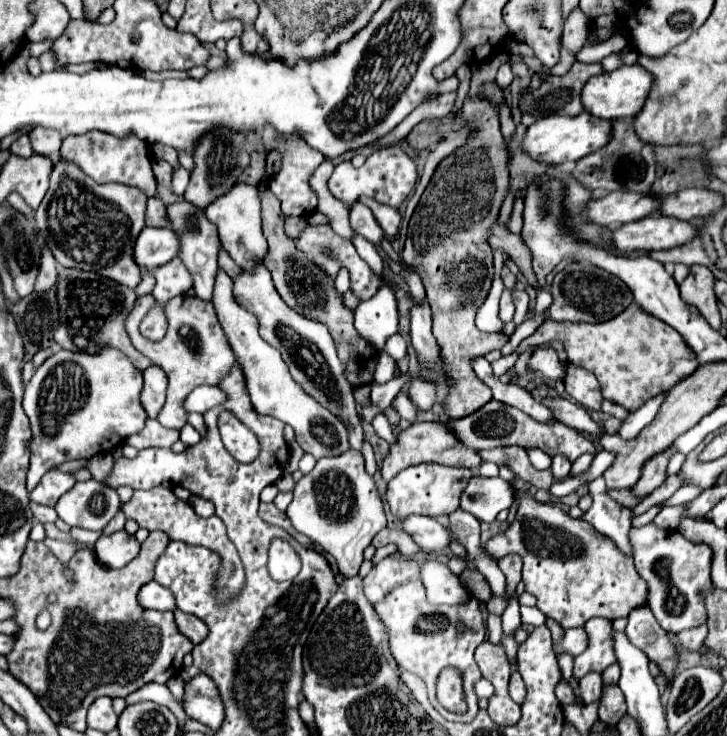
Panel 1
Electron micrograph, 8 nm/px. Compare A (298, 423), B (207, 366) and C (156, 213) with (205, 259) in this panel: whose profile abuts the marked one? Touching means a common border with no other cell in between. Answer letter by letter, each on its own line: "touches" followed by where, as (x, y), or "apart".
A: touches (214, 284)
B: touches (202, 299)
C: touches (167, 216)

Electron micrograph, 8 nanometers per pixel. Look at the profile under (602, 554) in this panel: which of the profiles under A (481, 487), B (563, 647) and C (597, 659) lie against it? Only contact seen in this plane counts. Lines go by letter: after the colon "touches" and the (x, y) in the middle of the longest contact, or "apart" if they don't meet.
A: touches (509, 485)
B: touches (573, 627)
C: touches (599, 617)

